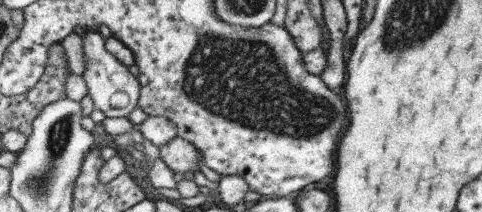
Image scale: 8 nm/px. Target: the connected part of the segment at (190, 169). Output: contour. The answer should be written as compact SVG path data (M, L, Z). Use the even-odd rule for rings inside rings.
M176 136L168 144L158 147L161 160L174 172L191 178L200 171L199 151L194 144Z

